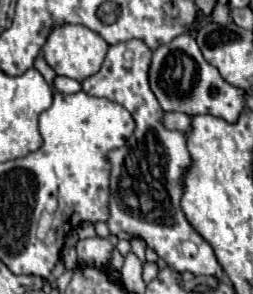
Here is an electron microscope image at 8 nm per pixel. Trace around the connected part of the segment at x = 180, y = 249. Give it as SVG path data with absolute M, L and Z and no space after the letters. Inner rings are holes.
M142 40L112 44L98 74L82 82L82 90L86 94L122 104L136 120L136 130L128 138L126 146L108 154L112 164L108 226L114 232L114 222L122 230L144 238L146 244L178 272L224 278L222 266L218 264L212 246L188 224L180 208L184 190L182 178L190 166L190 154L186 150L186 136L178 134L176 130L166 130L160 122L164 110L158 106L158 100L148 86L150 58L152 50Z

